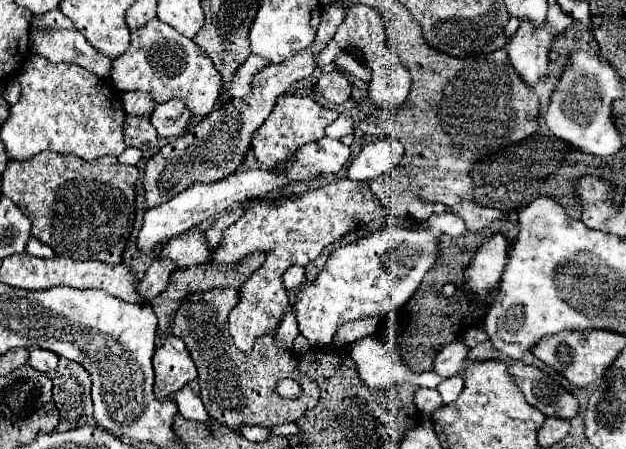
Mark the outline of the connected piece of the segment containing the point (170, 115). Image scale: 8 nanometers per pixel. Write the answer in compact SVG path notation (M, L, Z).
M169 99L167 103L155 107L151 123L161 139L171 139L171 137L181 137L187 131L191 117L193 115L187 111L183 99Z

